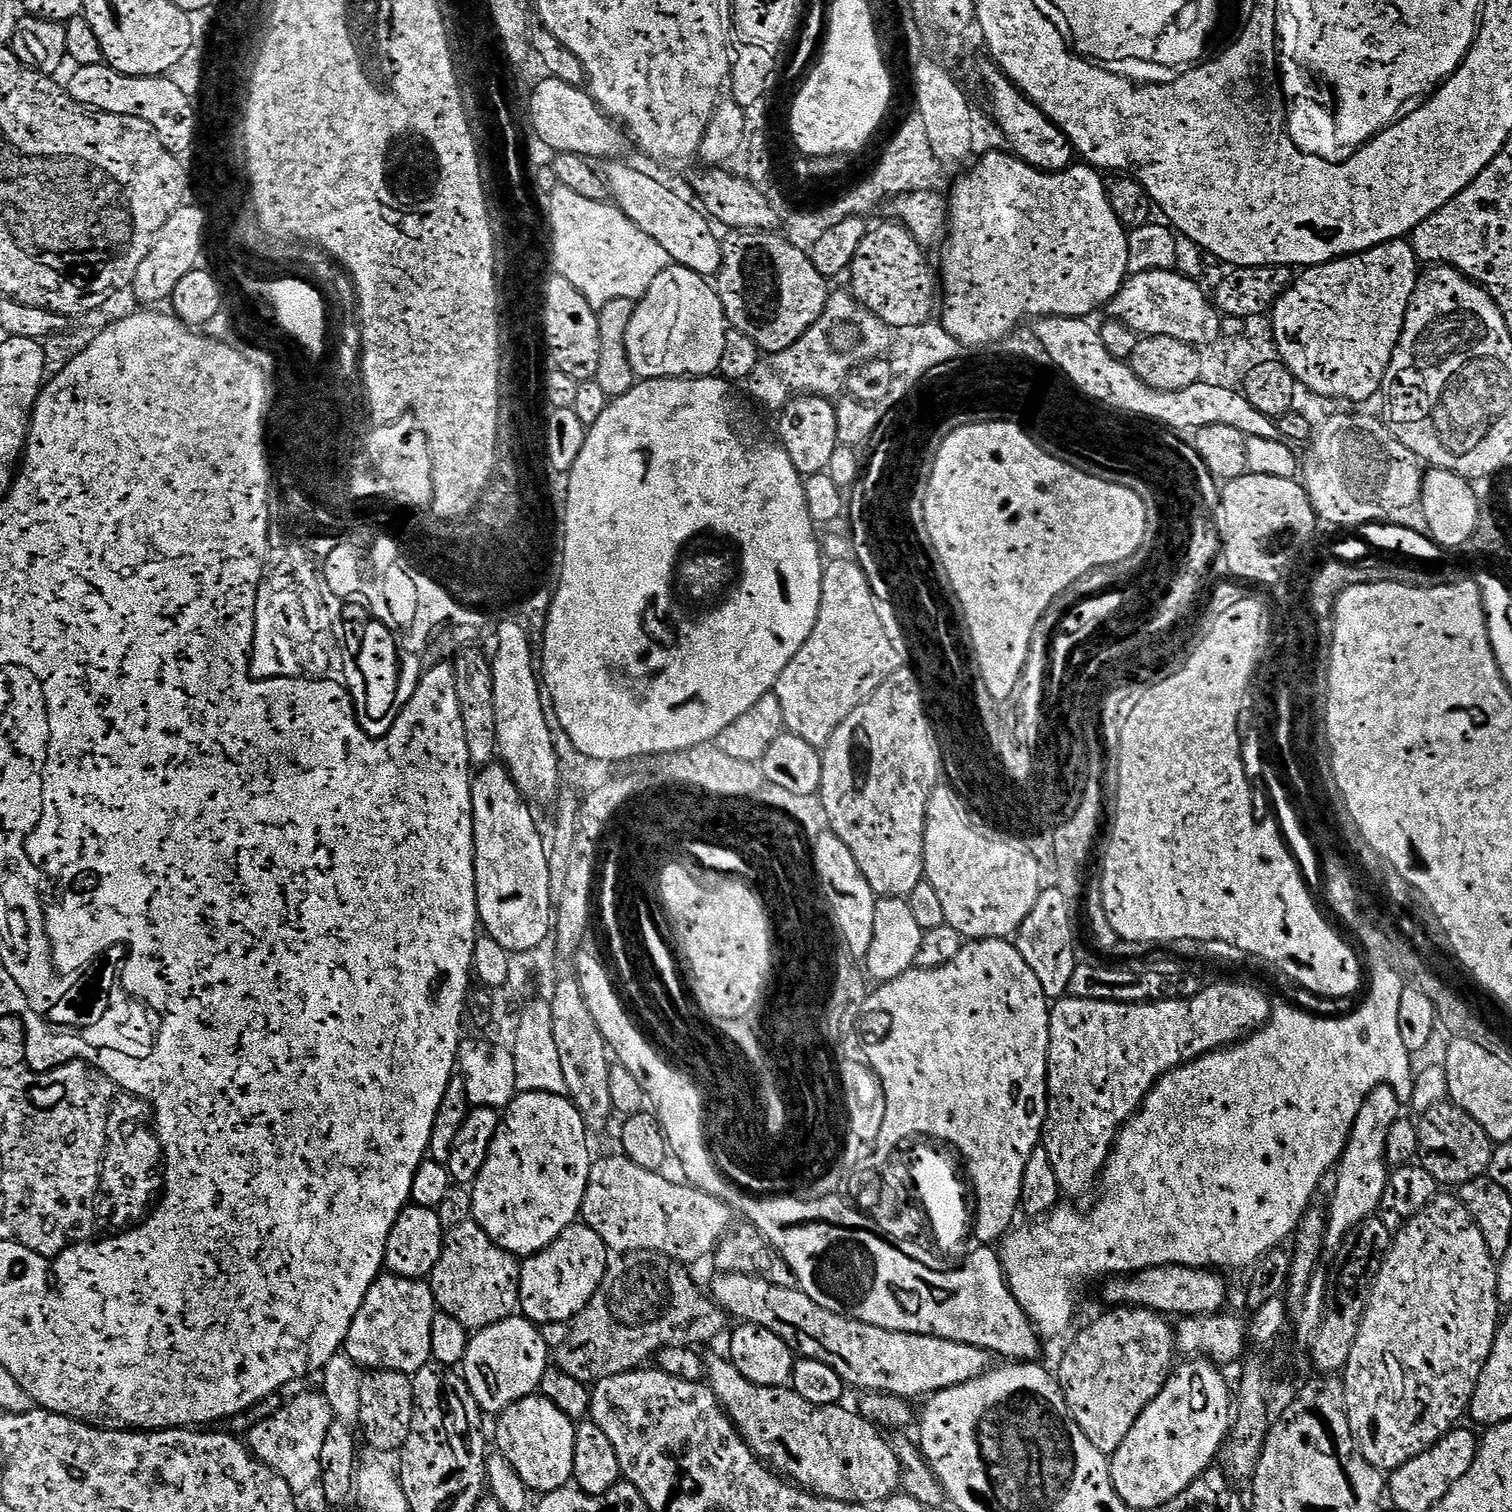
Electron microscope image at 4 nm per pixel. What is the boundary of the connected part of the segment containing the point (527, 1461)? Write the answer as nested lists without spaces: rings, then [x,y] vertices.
[[[533,1394],[499,1413],[495,1447],[520,1476],[524,1487],[536,1494],[557,1492],[573,1483],[577,1425],[554,1402]]]

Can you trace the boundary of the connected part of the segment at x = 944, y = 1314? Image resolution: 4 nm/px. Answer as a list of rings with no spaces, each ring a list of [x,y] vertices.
[[[893,1238],[888,1244],[880,1244],[878,1248],[880,1268],[878,1268],[876,1288],[862,1308],[860,1321],[891,1332],[913,1332],[978,1346],[997,1357],[1004,1356],[1000,1358],[1011,1358],[1016,1362],[1039,1361],[1041,1337],[1008,1288],[1008,1282],[1004,1278],[1004,1266],[1000,1263],[999,1255],[995,1251],[992,1253],[993,1249],[988,1246],[980,1246],[977,1249],[969,1260],[956,1265],[943,1264],[939,1260],[941,1259],[939,1255],[931,1256],[926,1249],[919,1248],[908,1240],[900,1244],[899,1239]]]

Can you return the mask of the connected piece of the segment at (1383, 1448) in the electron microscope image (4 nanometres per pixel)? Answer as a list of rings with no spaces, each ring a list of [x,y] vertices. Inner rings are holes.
[[[1437,1195],[1431,1204],[1413,1216],[1403,1228],[1395,1233],[1395,1236],[1396,1241],[1387,1249],[1387,1253],[1392,1255],[1392,1276],[1384,1276],[1384,1292],[1370,1292],[1367,1297],[1367,1308],[1360,1320],[1357,1338],[1350,1350],[1349,1360],[1342,1371],[1343,1401],[1345,1410],[1348,1411],[1348,1425],[1352,1431],[1352,1437],[1360,1447],[1360,1453],[1364,1455],[1366,1462],[1370,1462],[1381,1470],[1395,1470],[1402,1467],[1428,1448],[1434,1447],[1438,1442],[1436,1436],[1442,1439],[1440,1432],[1447,1434],[1444,1428],[1448,1431],[1452,1430],[1448,1424],[1456,1428],[1452,1420],[1459,1425],[1465,1419],[1472,1403],[1476,1383],[1482,1374],[1488,1356],[1492,1353],[1492,1347],[1496,1341],[1496,1330],[1502,1320],[1502,1305],[1496,1289],[1497,1261],[1495,1259],[1492,1261],[1492,1252],[1488,1249],[1487,1238],[1484,1237],[1487,1236],[1485,1229],[1477,1224],[1476,1219],[1468,1212],[1468,1207],[1457,1197],[1455,1200],[1452,1196]],[[1408,1260],[1420,1260],[1420,1268],[1424,1268],[1424,1276],[1404,1276],[1404,1264],[1408,1264]]]

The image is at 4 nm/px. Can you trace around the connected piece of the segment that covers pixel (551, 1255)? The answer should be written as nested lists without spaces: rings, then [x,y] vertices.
[[[583,1222],[571,1224],[543,1252],[523,1261],[518,1272],[519,1311],[525,1320],[531,1320],[537,1326],[571,1321],[588,1305],[598,1286],[604,1283],[609,1268],[610,1249],[604,1245],[602,1238]]]

